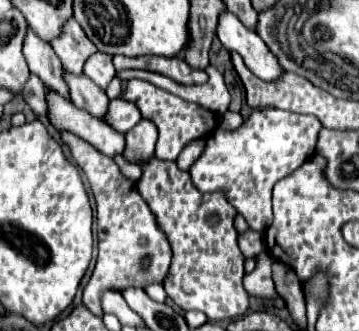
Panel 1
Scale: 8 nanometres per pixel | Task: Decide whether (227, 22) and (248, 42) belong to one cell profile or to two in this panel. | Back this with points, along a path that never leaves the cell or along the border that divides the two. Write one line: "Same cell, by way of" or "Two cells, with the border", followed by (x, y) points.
Same cell, by way of (240, 42)

